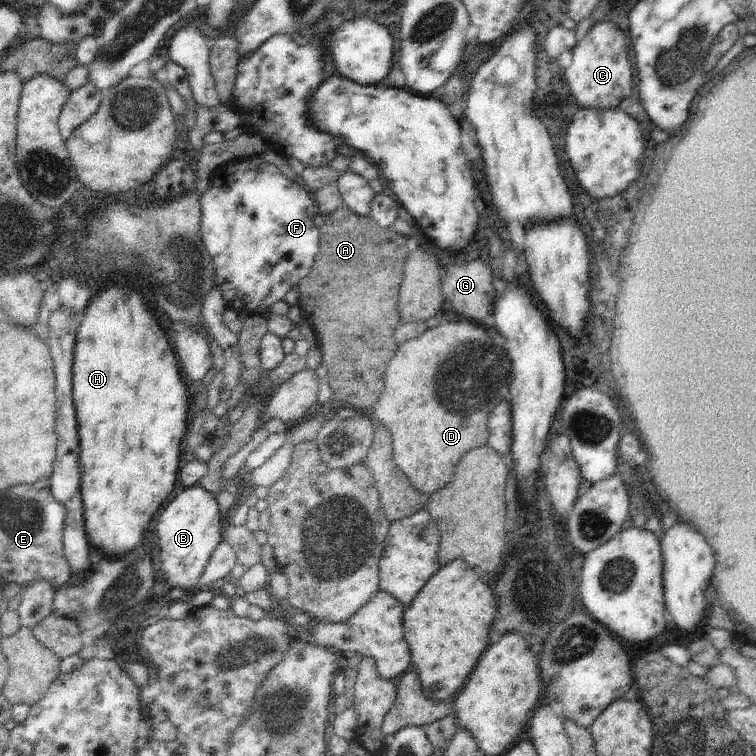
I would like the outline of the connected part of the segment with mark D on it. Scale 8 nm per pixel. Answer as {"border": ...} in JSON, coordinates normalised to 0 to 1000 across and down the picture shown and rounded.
{"border":[[[615,422],[615,425],[595,426],[571,435],[566,434],[558,444],[528,455],[526,463],[521,468],[521,474],[516,476],[509,492],[508,516],[488,546],[499,563],[508,561],[516,566],[520,610],[542,632],[542,638],[553,651],[571,656],[579,648],[585,648],[587,643],[593,643],[601,632],[603,615],[611,603],[622,595],[644,587],[646,550],[667,529],[667,524],[672,521],[675,505],[677,505],[677,479],[669,471],[667,450],[655,434],[643,434]]]}

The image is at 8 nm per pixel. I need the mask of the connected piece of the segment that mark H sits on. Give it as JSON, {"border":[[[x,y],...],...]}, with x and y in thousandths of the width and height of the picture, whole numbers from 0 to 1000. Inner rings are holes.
{"border":[[[143,381],[143,386],[132,386],[127,397],[116,402],[108,415],[110,423],[103,434],[102,447],[97,468],[97,532],[103,548],[103,569],[106,569],[106,611],[108,611],[108,661],[111,661],[111,690],[114,704],[119,712],[119,721],[135,728],[143,735],[164,735],[169,733],[190,709],[196,690],[204,685],[206,675],[214,669],[214,664],[225,656],[233,640],[235,627],[235,611],[238,611],[238,582],[246,574],[246,558],[249,558],[249,519],[246,508],[238,500],[235,479],[230,474],[230,466],[220,450],[217,437],[209,431],[201,410],[190,402],[190,394],[169,381]]]}

